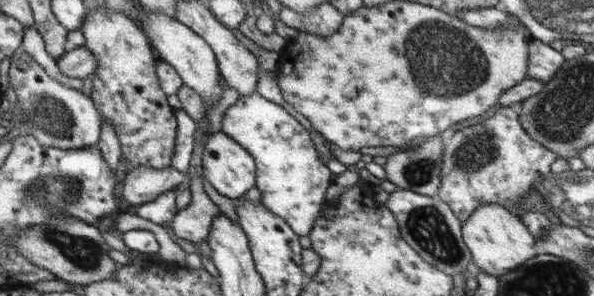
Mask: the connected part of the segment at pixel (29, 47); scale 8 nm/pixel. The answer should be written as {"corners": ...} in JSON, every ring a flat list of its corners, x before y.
{"corners":[[31,26,31,28,26,28,25,40,22,41,21,49,29,54,29,58,43,67,45,72,47,72,53,80,57,80,57,82,69,88,83,89,82,79,65,76,65,74,59,70,56,64,57,60,51,59,48,56,44,41,41,38,41,34,39,34,35,27]]}

